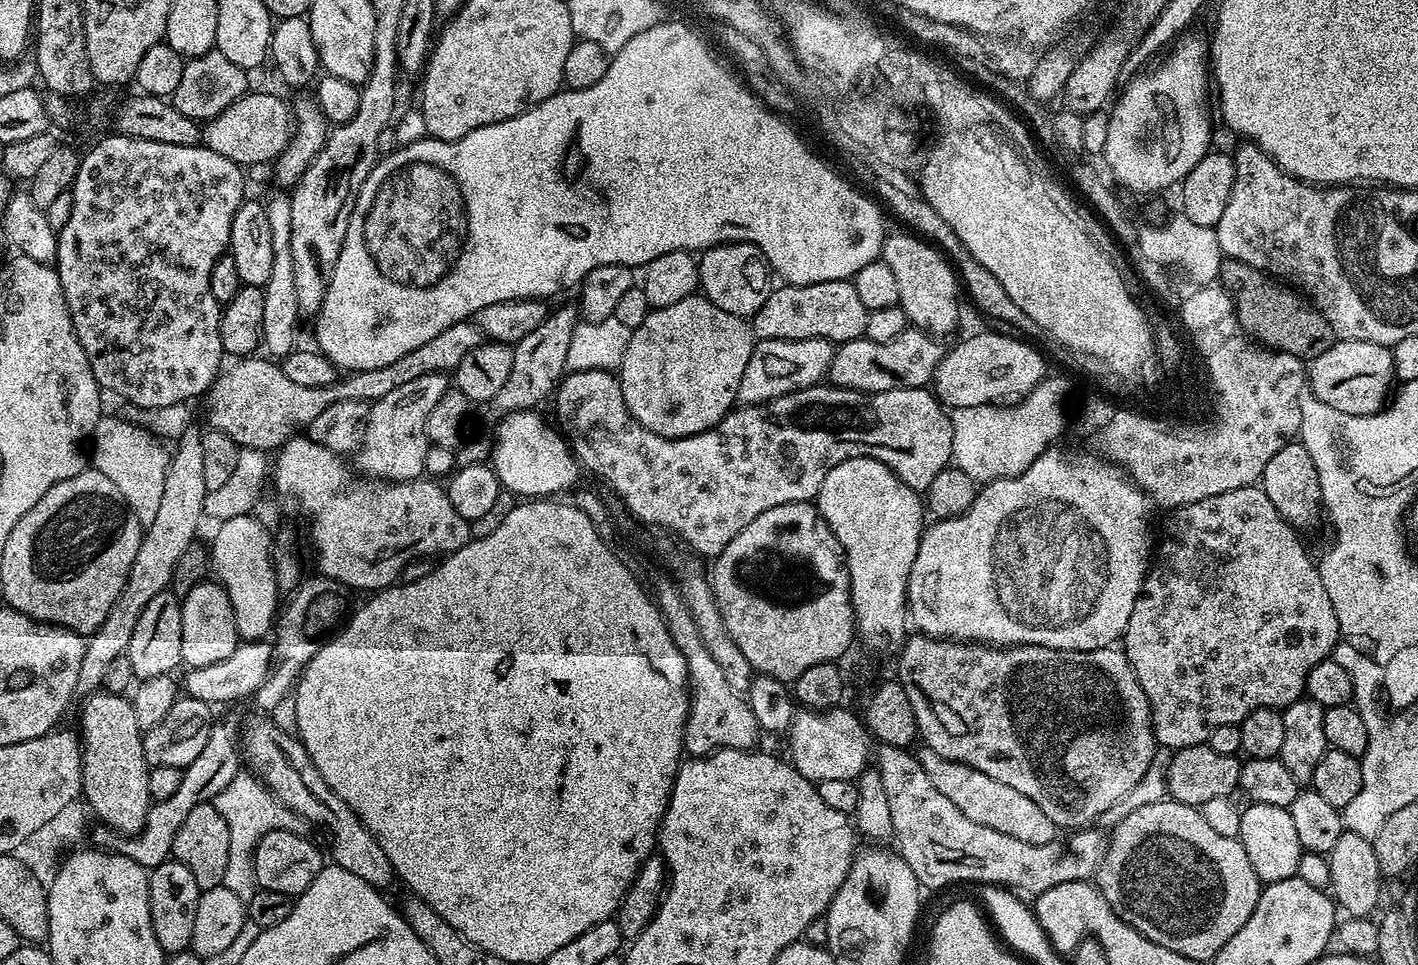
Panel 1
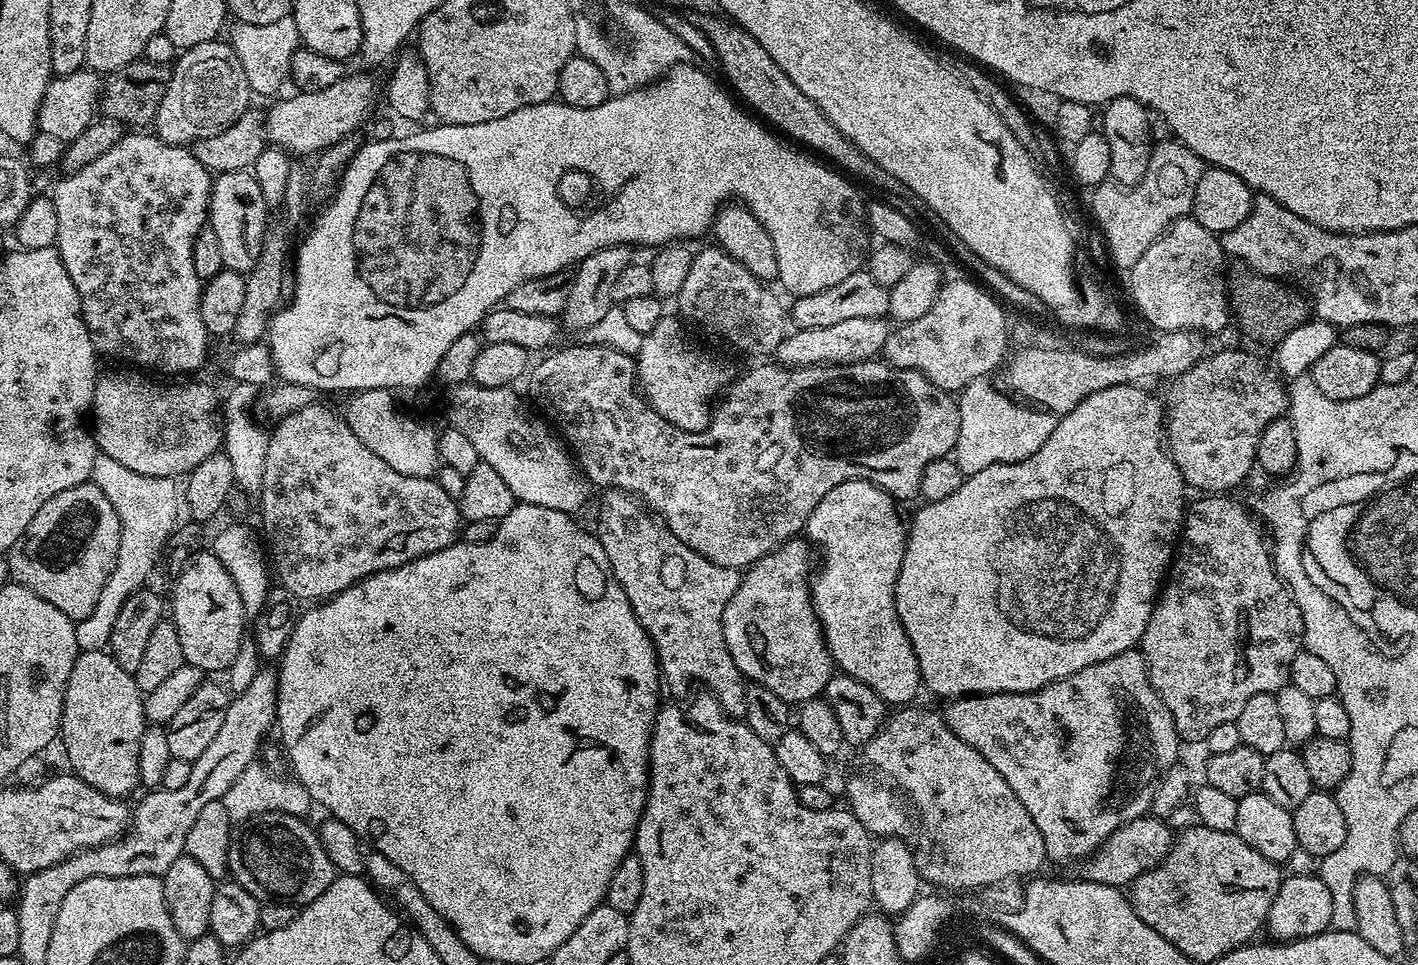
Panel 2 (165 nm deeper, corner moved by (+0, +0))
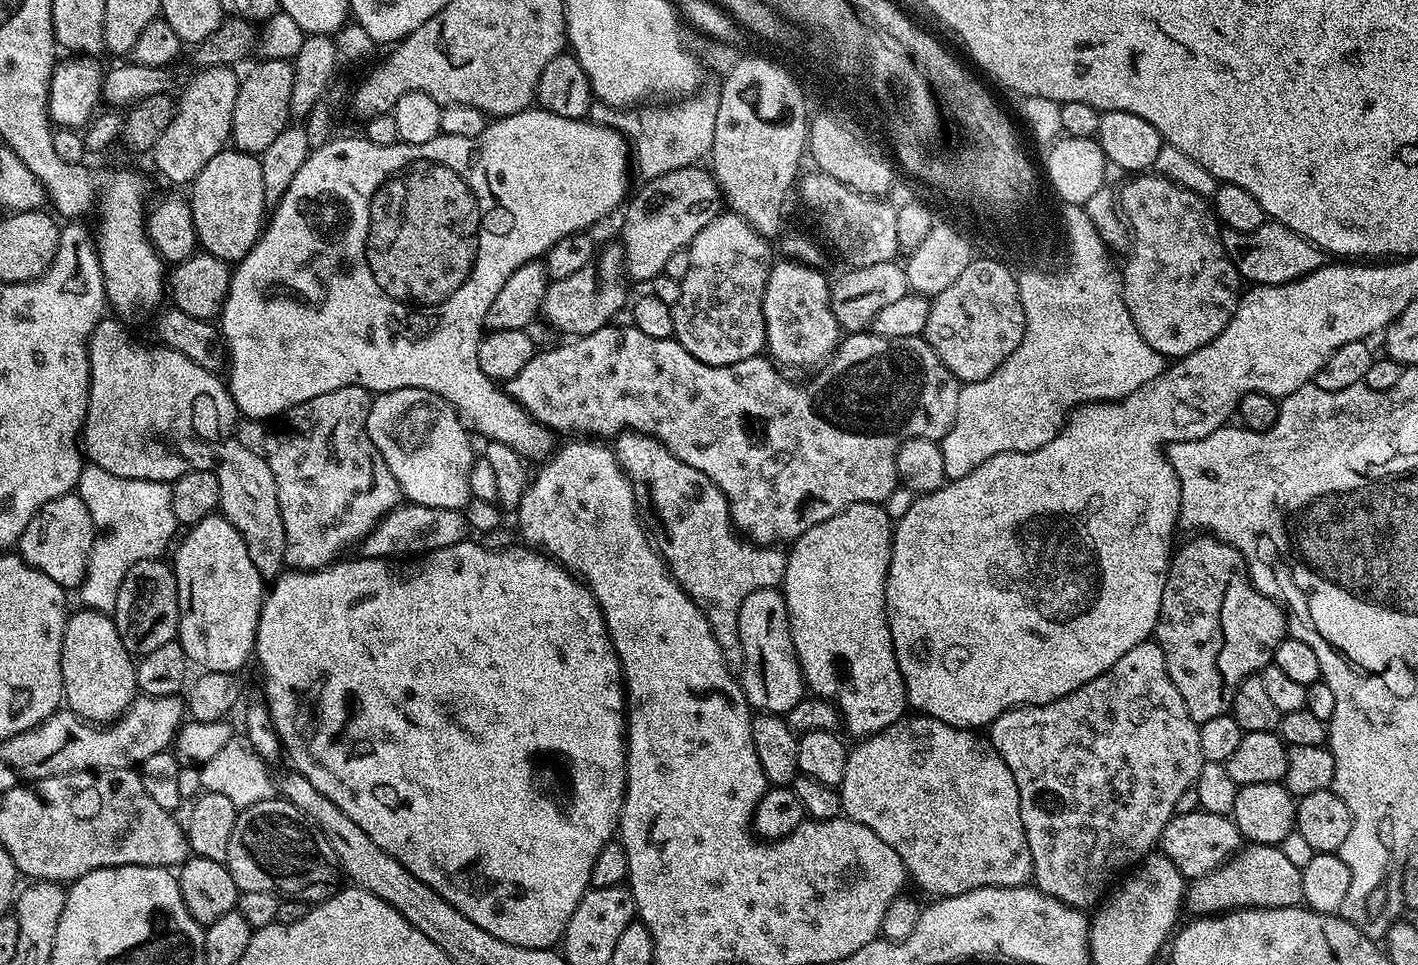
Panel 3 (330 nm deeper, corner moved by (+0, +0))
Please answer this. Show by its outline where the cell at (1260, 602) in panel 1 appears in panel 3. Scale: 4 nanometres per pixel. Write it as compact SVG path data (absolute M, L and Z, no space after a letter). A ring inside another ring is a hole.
M1196 534L1189 544L1175 549L1168 566L1166 590L1162 590L1162 606L1154 639L1166 658L1170 682L1178 686L1182 702L1186 702L1188 717L1195 724L1210 722L1210 718L1225 715L1232 707L1236 688L1248 676L1257 675L1272 663L1272 656L1286 638L1286 612L1271 596L1259 592L1248 578L1242 554L1224 540L1211 534Z

